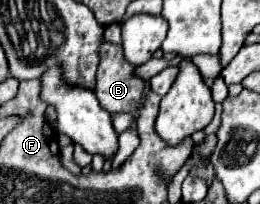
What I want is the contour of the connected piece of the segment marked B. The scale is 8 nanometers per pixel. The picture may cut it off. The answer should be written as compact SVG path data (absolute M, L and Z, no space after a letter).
M103 39L94 94L100 106L110 114L134 114L138 110L144 82L136 78L134 70L135 67L125 61L122 46L110 44Z

